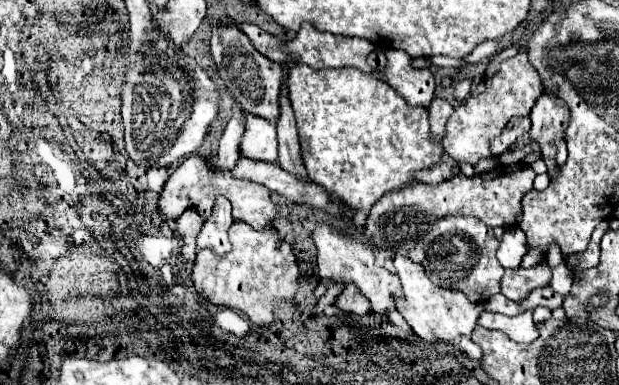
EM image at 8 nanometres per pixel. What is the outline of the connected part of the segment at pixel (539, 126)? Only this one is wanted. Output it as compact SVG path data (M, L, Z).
M543 95L537 99L531 115L531 141L539 145L555 145L557 147L557 165L563 165L567 159L567 147L565 147L565 129L569 121L569 109L565 101L557 97Z

